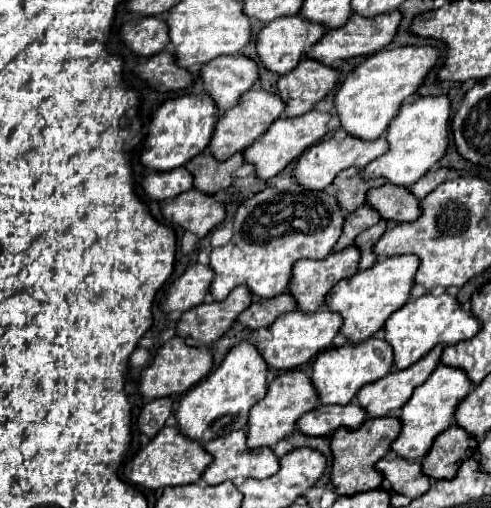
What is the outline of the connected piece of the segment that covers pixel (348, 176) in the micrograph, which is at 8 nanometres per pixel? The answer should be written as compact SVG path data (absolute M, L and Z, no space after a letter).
M349 168L349 170L343 170L337 178L335 178L335 184L339 186L339 192L337 192L337 200L341 204L343 210L351 212L351 210L357 210L359 206L365 204L367 200L367 192L375 186L383 186L387 180L385 178L371 178L371 180L365 180L361 176L361 170L359 168Z

